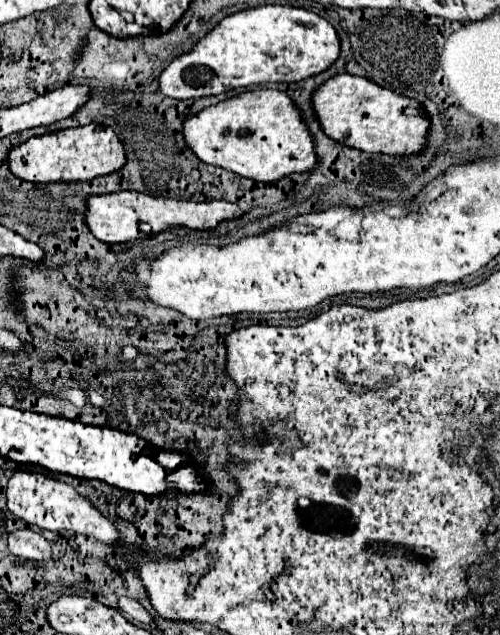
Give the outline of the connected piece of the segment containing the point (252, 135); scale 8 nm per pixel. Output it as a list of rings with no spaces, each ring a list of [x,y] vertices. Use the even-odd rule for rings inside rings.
[[[276,89],[246,91],[204,109],[186,121],[184,137],[188,147],[204,163],[264,183],[276,183],[286,175],[312,171],[318,163],[314,137],[302,119],[302,111],[286,93]]]

